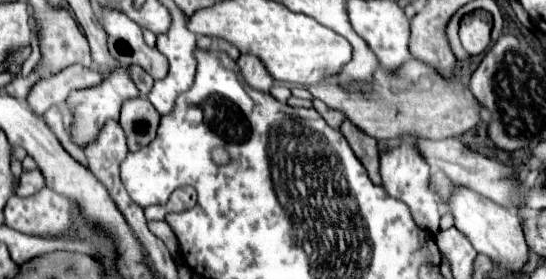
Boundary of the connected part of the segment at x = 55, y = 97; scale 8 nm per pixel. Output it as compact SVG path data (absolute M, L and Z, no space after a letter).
M70 65L49 79L38 81L28 95L28 103L32 111L42 117L50 107L60 105L68 99L70 91L84 89L90 85L98 85L104 79L104 73L94 67Z

